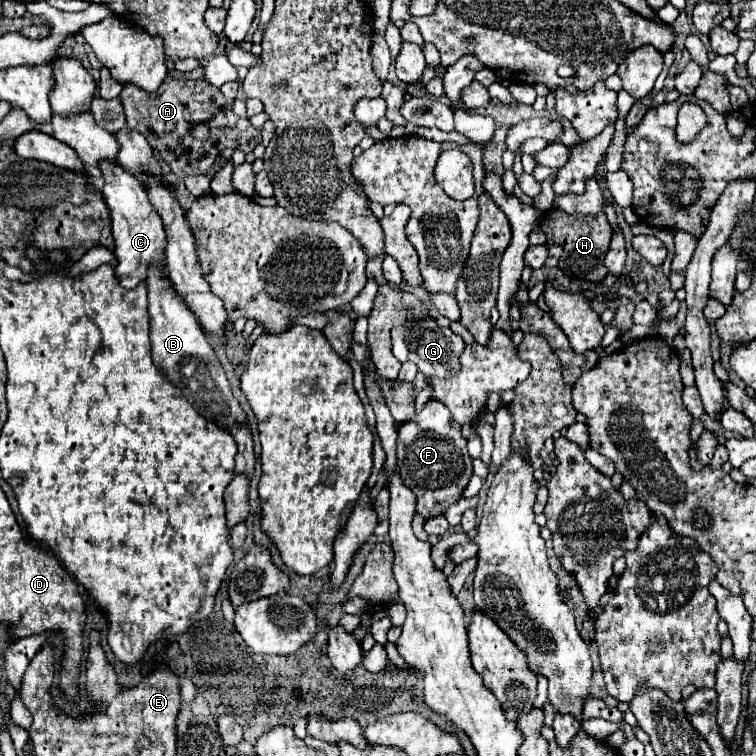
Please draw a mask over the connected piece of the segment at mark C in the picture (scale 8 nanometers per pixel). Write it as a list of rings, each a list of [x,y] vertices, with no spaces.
[[[105,159],[101,161],[99,169],[101,169],[103,179],[105,179],[105,187],[101,193],[103,193],[105,203],[109,207],[109,213],[111,213],[111,229],[113,229],[113,237],[115,237],[115,255],[119,259],[119,265],[117,265],[119,283],[125,289],[135,289],[139,285],[139,281],[145,281],[147,267],[151,263],[157,267],[163,267],[163,259],[165,259],[163,223],[147,199],[145,187],[141,185],[141,181],[131,171],[125,171],[119,163],[111,163]]]

